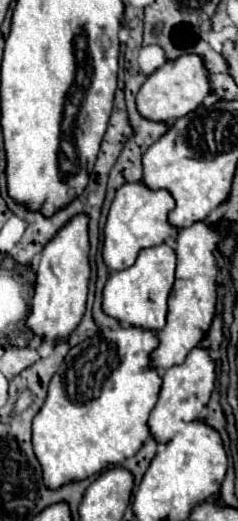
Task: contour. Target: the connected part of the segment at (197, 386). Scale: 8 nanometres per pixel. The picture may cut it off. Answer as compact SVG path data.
M193 348L181 364L167 368L163 372L163 386L159 392L159 402L155 404L155 408L147 420L153 440L159 444L169 442L181 424L195 420L201 414L201 410L207 406L213 384L215 384L215 362L213 362L209 350L205 350L205 348Z

